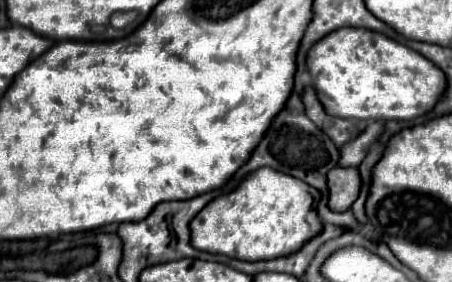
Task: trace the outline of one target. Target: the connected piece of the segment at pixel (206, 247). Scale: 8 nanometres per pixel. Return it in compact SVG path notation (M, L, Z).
M259 167L235 191L213 199L195 215L191 221L191 245L207 253L223 253L243 261L285 257L299 251L305 241L321 231L315 211L317 203L319 191L315 187L291 175L281 175L281 171L273 171L271 167Z

